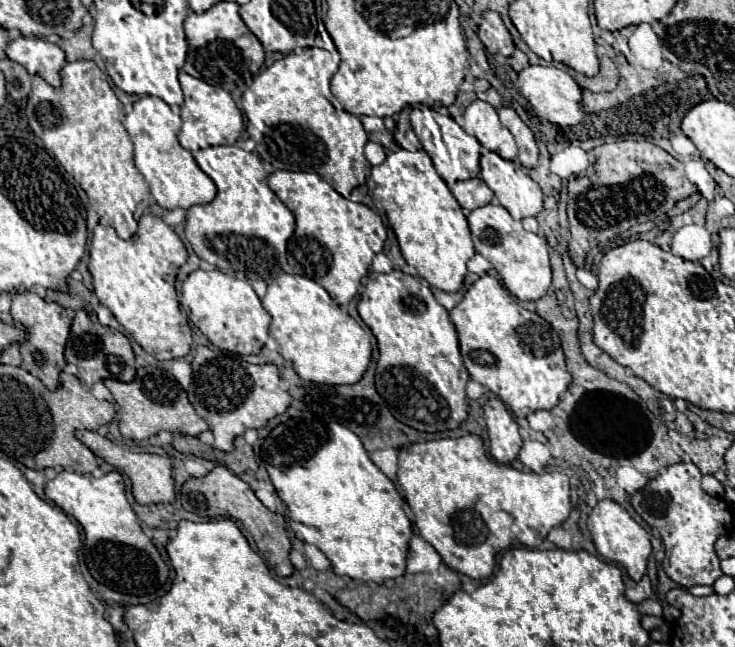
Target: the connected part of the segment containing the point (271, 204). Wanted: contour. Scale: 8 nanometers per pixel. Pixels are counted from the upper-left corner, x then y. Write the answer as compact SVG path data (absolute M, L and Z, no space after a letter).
M221 145L197 151L195 161L217 185L217 197L211 203L187 209L185 237L195 255L249 281L273 281L287 263L287 241L293 235L295 217L269 189L261 159L237 145Z

